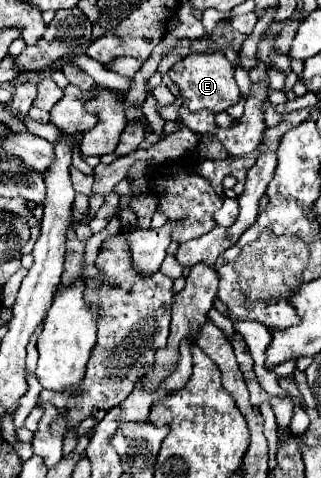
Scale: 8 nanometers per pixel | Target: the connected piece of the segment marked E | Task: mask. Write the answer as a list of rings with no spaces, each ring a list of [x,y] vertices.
[[[207,52],[207,54],[189,54],[181,62],[177,62],[169,70],[169,78],[181,88],[181,98],[183,106],[189,112],[197,110],[209,110],[213,114],[225,112],[229,106],[237,104],[241,98],[239,86],[233,78],[235,74],[235,64],[231,64],[223,52]]]

